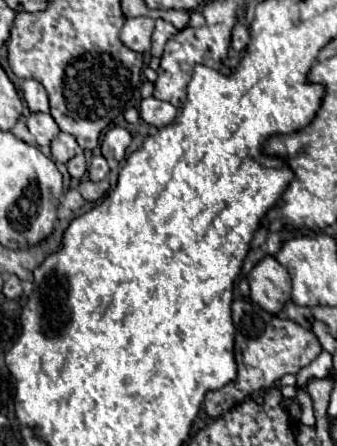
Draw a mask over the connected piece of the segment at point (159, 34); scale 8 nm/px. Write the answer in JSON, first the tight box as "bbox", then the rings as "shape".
{"bbox":[151,19,177,57],"shape":[[[157,19],[155,21],[155,31],[153,31],[153,49],[151,49],[151,55],[154,57],[161,57],[164,51],[164,47],[177,33],[177,29],[171,25],[171,23],[167,23],[167,21],[163,21],[163,19]]]}

